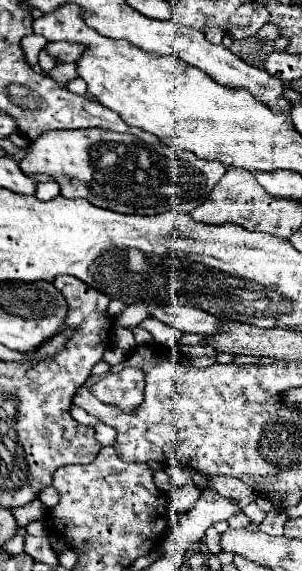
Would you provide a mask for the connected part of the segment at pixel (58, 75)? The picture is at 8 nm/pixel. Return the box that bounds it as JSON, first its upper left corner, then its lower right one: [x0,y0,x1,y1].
[50,63,78,85]

